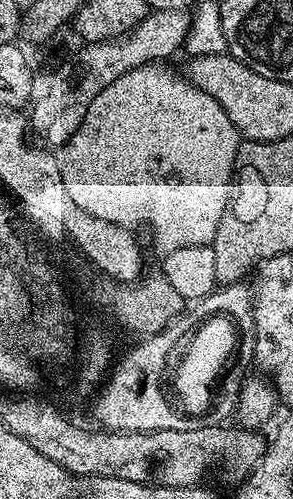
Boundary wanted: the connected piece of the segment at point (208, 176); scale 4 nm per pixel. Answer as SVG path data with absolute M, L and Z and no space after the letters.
M150 63L148 65L137 65L128 73L121 74L101 95L97 95L95 104L89 107L87 120L77 127L77 131L68 139L66 145L58 150L59 170L61 179L65 183L65 191L89 215L97 215L97 219L107 219L109 223L117 223L121 227L132 231L138 230L138 225L148 225L151 228L151 241L160 249L160 254L167 254L183 247L197 247L198 245L212 244L216 232L219 230L221 215L227 206L227 200L231 198L231 186L233 184L233 170L235 168L235 156L239 154L241 138L233 127L229 115L217 103L217 99L201 90L186 76L178 77L171 73L167 63Z

